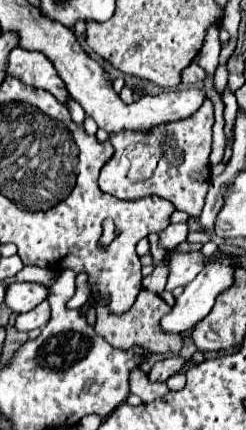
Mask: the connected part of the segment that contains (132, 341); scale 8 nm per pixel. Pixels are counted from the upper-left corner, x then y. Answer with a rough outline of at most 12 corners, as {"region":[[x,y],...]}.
{"region":[[141,290],[123,314],[97,306],[95,332],[111,346],[177,354],[181,336],[163,334],[171,308]]}

